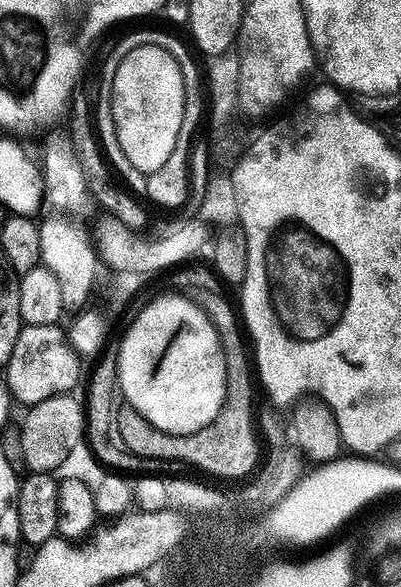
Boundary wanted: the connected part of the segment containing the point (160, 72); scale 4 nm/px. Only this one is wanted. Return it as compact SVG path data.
M147 44L133 49L122 58L113 74L111 103L113 124L116 126L117 139L126 166L140 171L140 176L143 177L161 169L161 165L168 160L169 153L173 153L173 145L177 145L177 137L181 133L181 121L185 113L185 85L177 61L157 45Z

